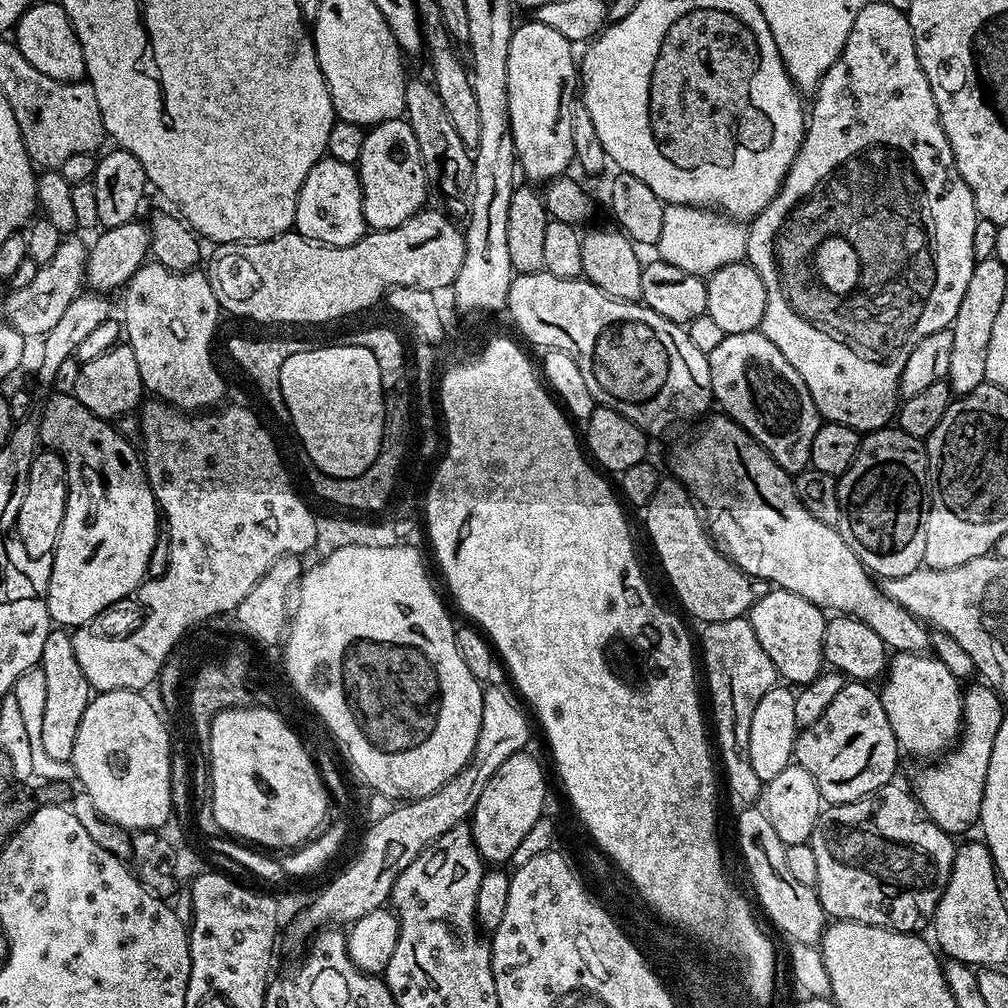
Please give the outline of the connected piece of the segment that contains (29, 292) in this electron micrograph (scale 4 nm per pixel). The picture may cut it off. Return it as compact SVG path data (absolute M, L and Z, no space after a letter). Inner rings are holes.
M76 238L61 239L52 261L39 265L32 281L22 285L17 292L10 293L4 304L3 319L26 338L42 338L46 335L62 319L66 306L70 306L70 302L74 302L74 298L82 291L88 248L82 241L72 239Z

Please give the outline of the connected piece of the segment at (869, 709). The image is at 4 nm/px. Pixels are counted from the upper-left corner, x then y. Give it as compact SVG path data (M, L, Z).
M848 682L838 694L834 694L834 702L826 706L822 716L809 728L797 735L794 749L794 760L814 778L820 791L821 801L829 805L849 804L868 796L883 784L893 783L896 763L902 757L901 749L896 743L894 730L890 730L890 718L886 718L886 710L882 710L880 693L875 687L864 682Z

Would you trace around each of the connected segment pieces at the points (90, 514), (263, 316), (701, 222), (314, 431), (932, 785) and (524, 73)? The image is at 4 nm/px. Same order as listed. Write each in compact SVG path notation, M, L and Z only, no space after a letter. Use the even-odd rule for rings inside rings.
M52 394L39 417L40 442L45 449L56 452L68 471L68 501L53 552L52 573L48 583L48 612L60 626L87 624L105 612L111 604L128 600L148 576L148 563L158 543L158 505L148 484L142 456L132 449L124 436L111 428L107 419L94 415L72 394Z
M421 210L414 214L402 226L394 226L385 232L375 230L369 231L358 242L350 246L338 246L331 248L329 244L317 244L314 240L307 240L295 230L289 230L283 234L277 234L273 240L254 240L251 242L224 242L212 252L212 256L206 267L206 275L210 282L211 289L214 290L214 298L218 298L221 309L232 316L241 316L244 320L257 320L260 324L328 324L331 320L340 320L343 316L352 316L355 312L364 312L367 308L372 308L376 303L383 301L387 297L391 288L401 288L402 286L414 286L427 292L436 292L444 288L451 289L452 283L458 278L458 270L462 270L462 258L466 254L466 242L464 241L464 232L451 215L440 212L428 212Z
M669 204L662 214L662 238L659 259L678 266L695 276L705 278L727 264L739 264L748 251L748 233L743 223L716 210L697 208L692 204Z
M339 342L325 348L308 348L305 352L289 351L286 362L282 362L280 385L286 413L296 427L296 436L305 454L315 467L334 478L354 478L374 463L383 440L385 390L377 359L370 350Z
M969 683L963 689L964 719L956 743L916 776L914 795L917 804L929 820L949 834L968 832L979 825L986 774L990 770L990 753L994 750L998 726L1002 726L1006 714L1005 701L1000 699L995 687L979 683Z
M535 18L529 19L529 24L517 23L512 30L508 55L510 122L519 171L523 175L525 172L532 180L551 182L565 175L574 164L571 108L578 96L578 60L575 55L572 57L572 48L573 41L562 38L562 34L558 34L558 30L550 30L550 26L542 26Z

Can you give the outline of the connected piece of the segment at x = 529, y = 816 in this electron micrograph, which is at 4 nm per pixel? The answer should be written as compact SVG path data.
M525 750L506 758L498 770L494 770L494 778L486 782L486 790L482 790L482 798L478 798L478 806L472 811L470 827L472 837L480 851L480 857L489 865L504 866L512 859L514 850L522 843L522 838L530 834L534 822L545 815L544 799L548 796L548 784L544 781L544 768Z

